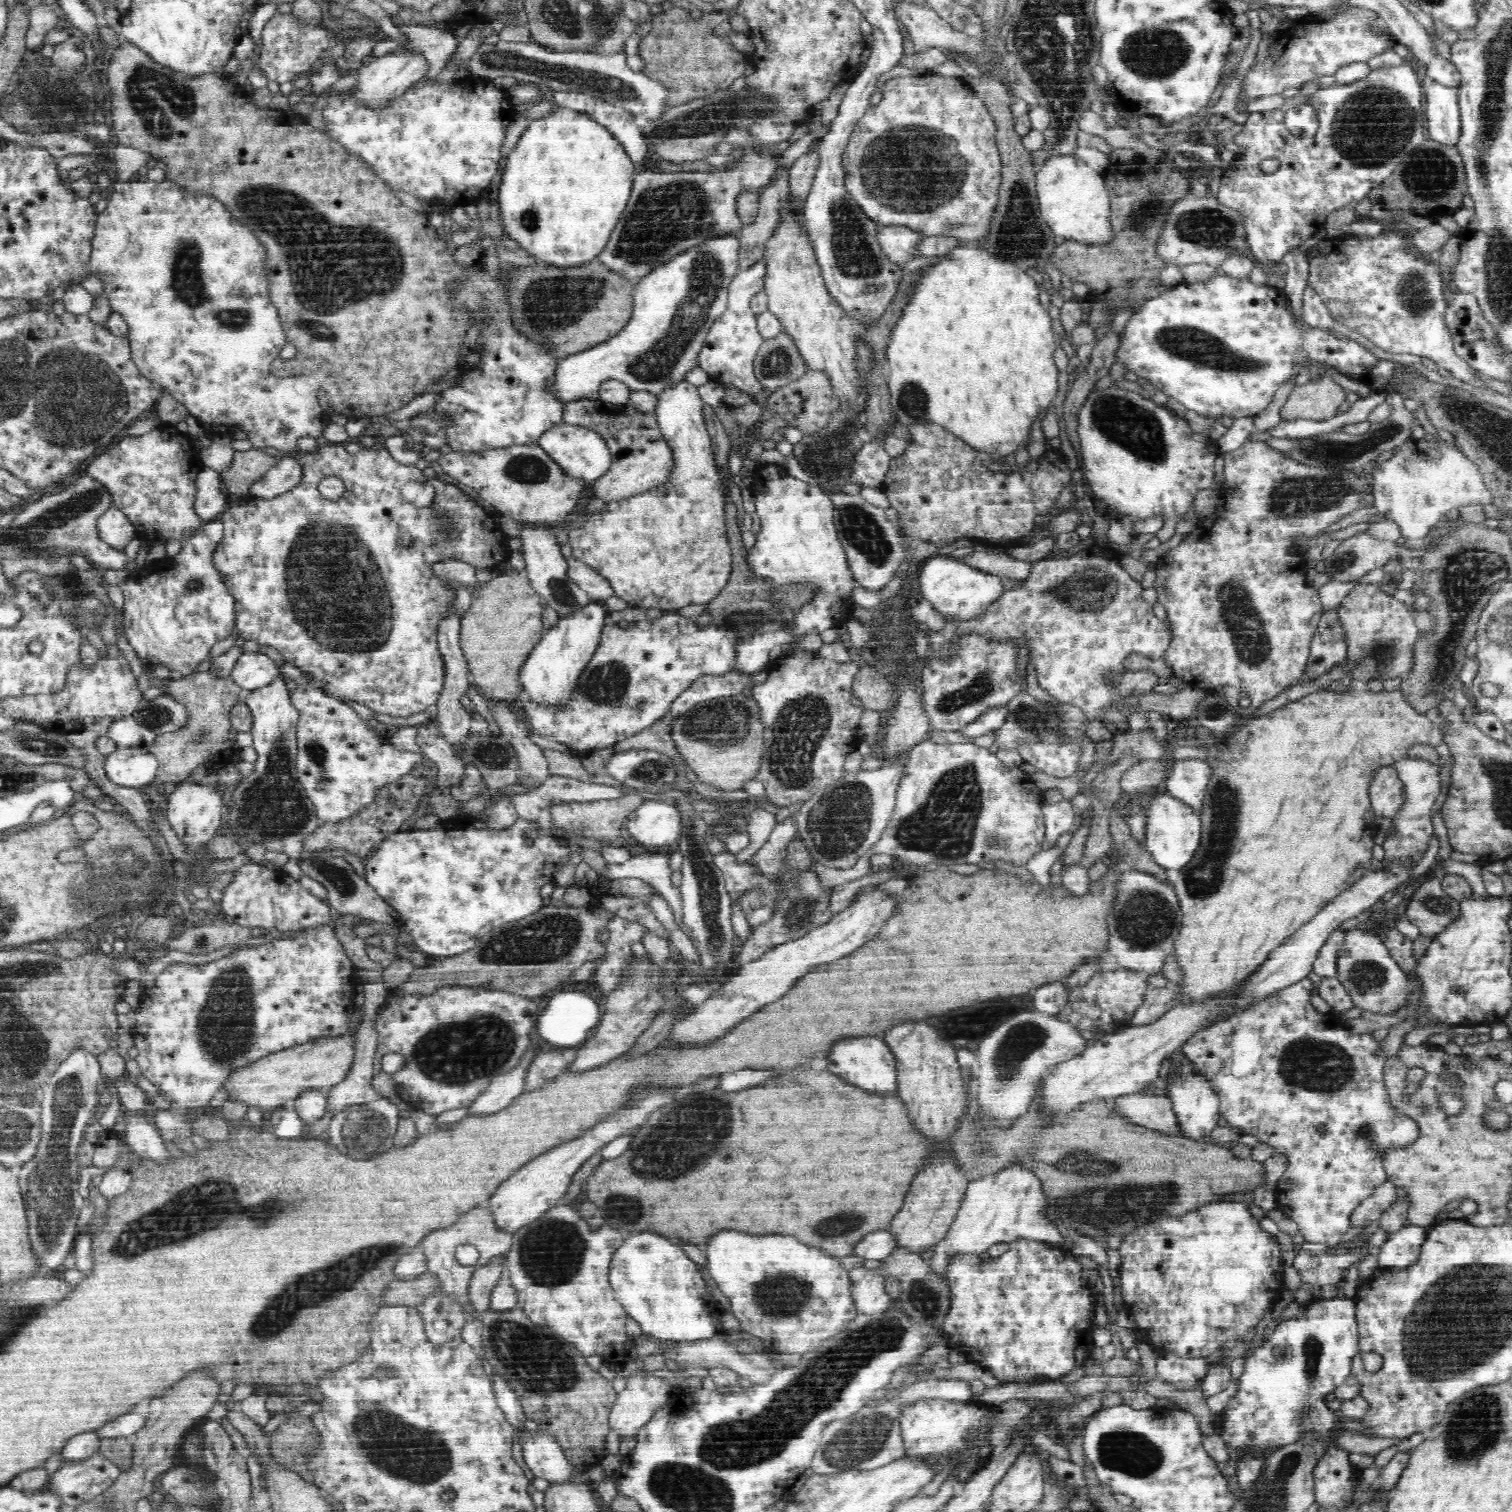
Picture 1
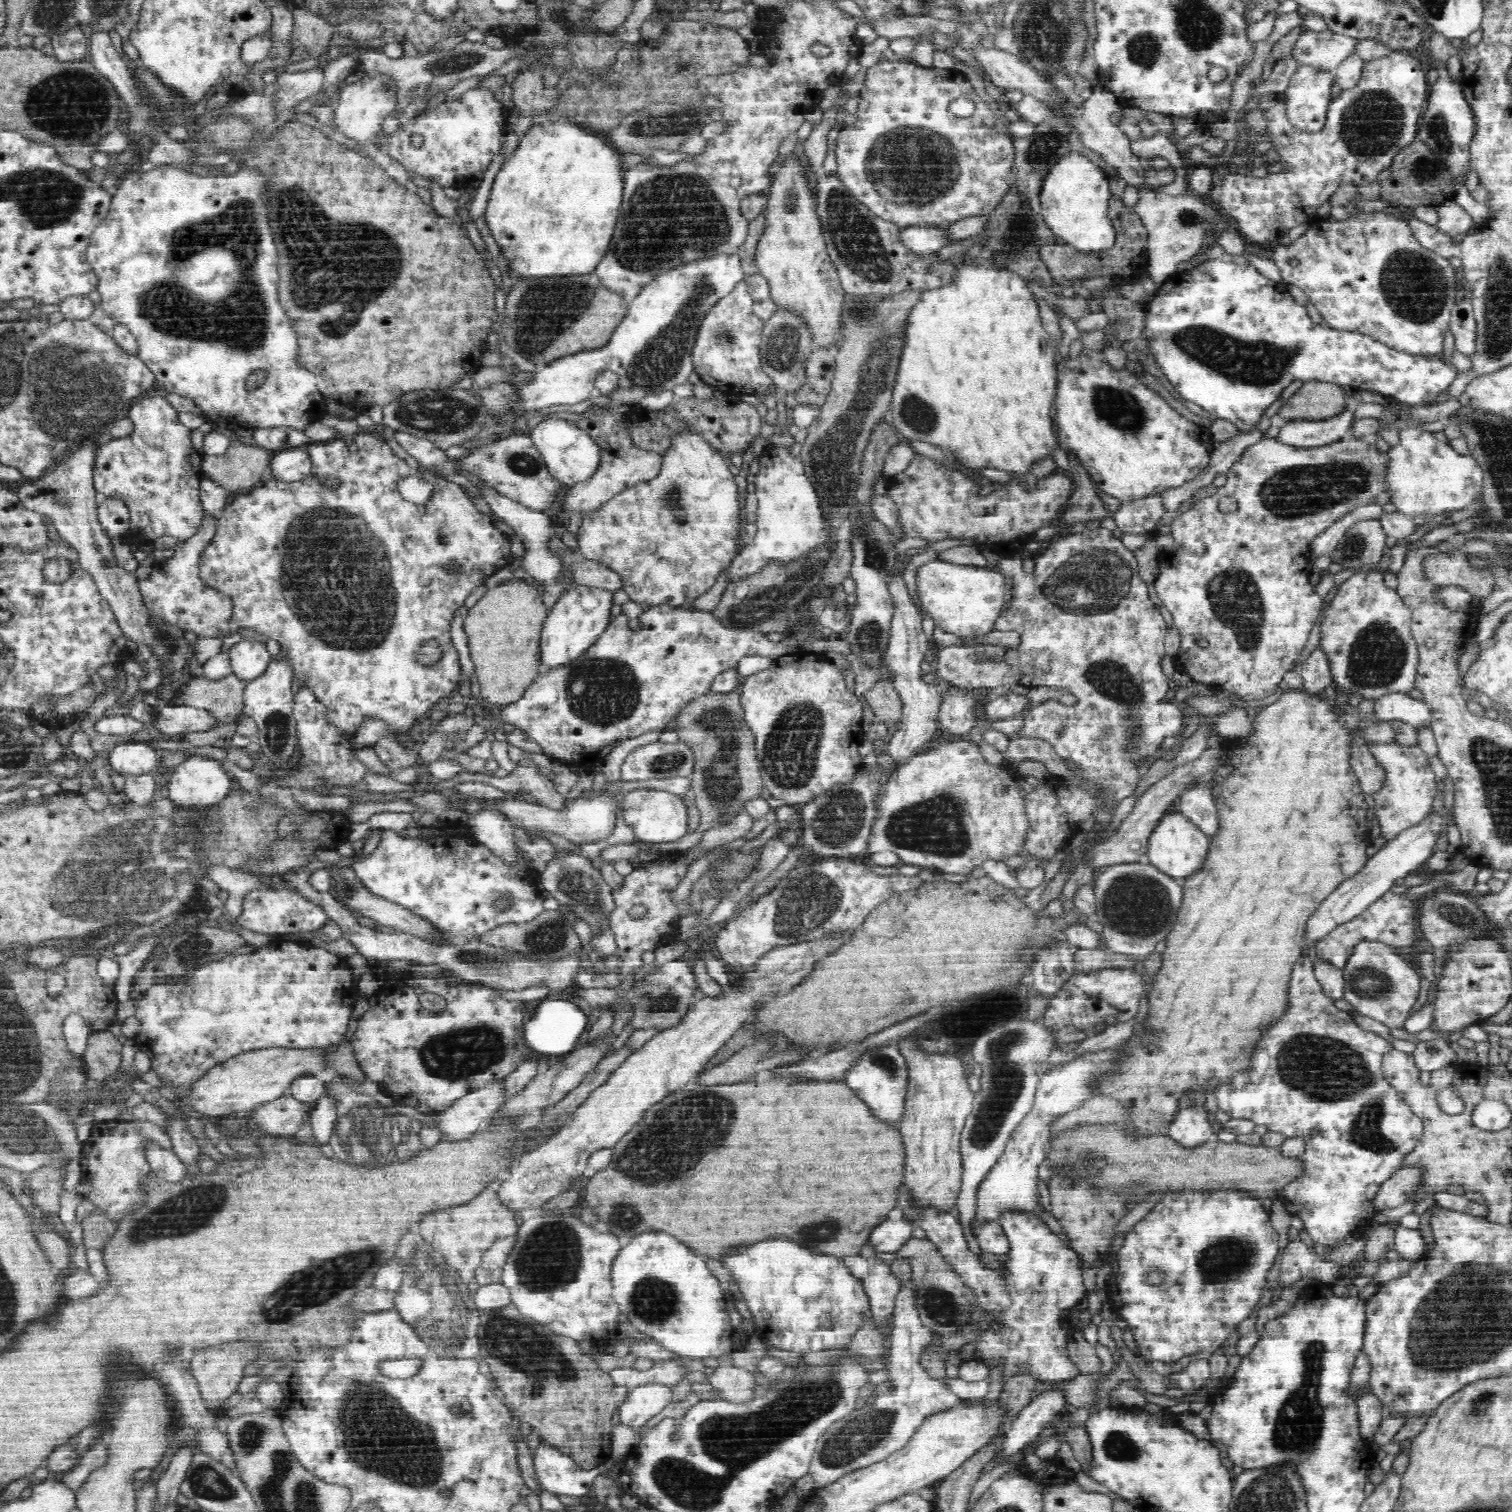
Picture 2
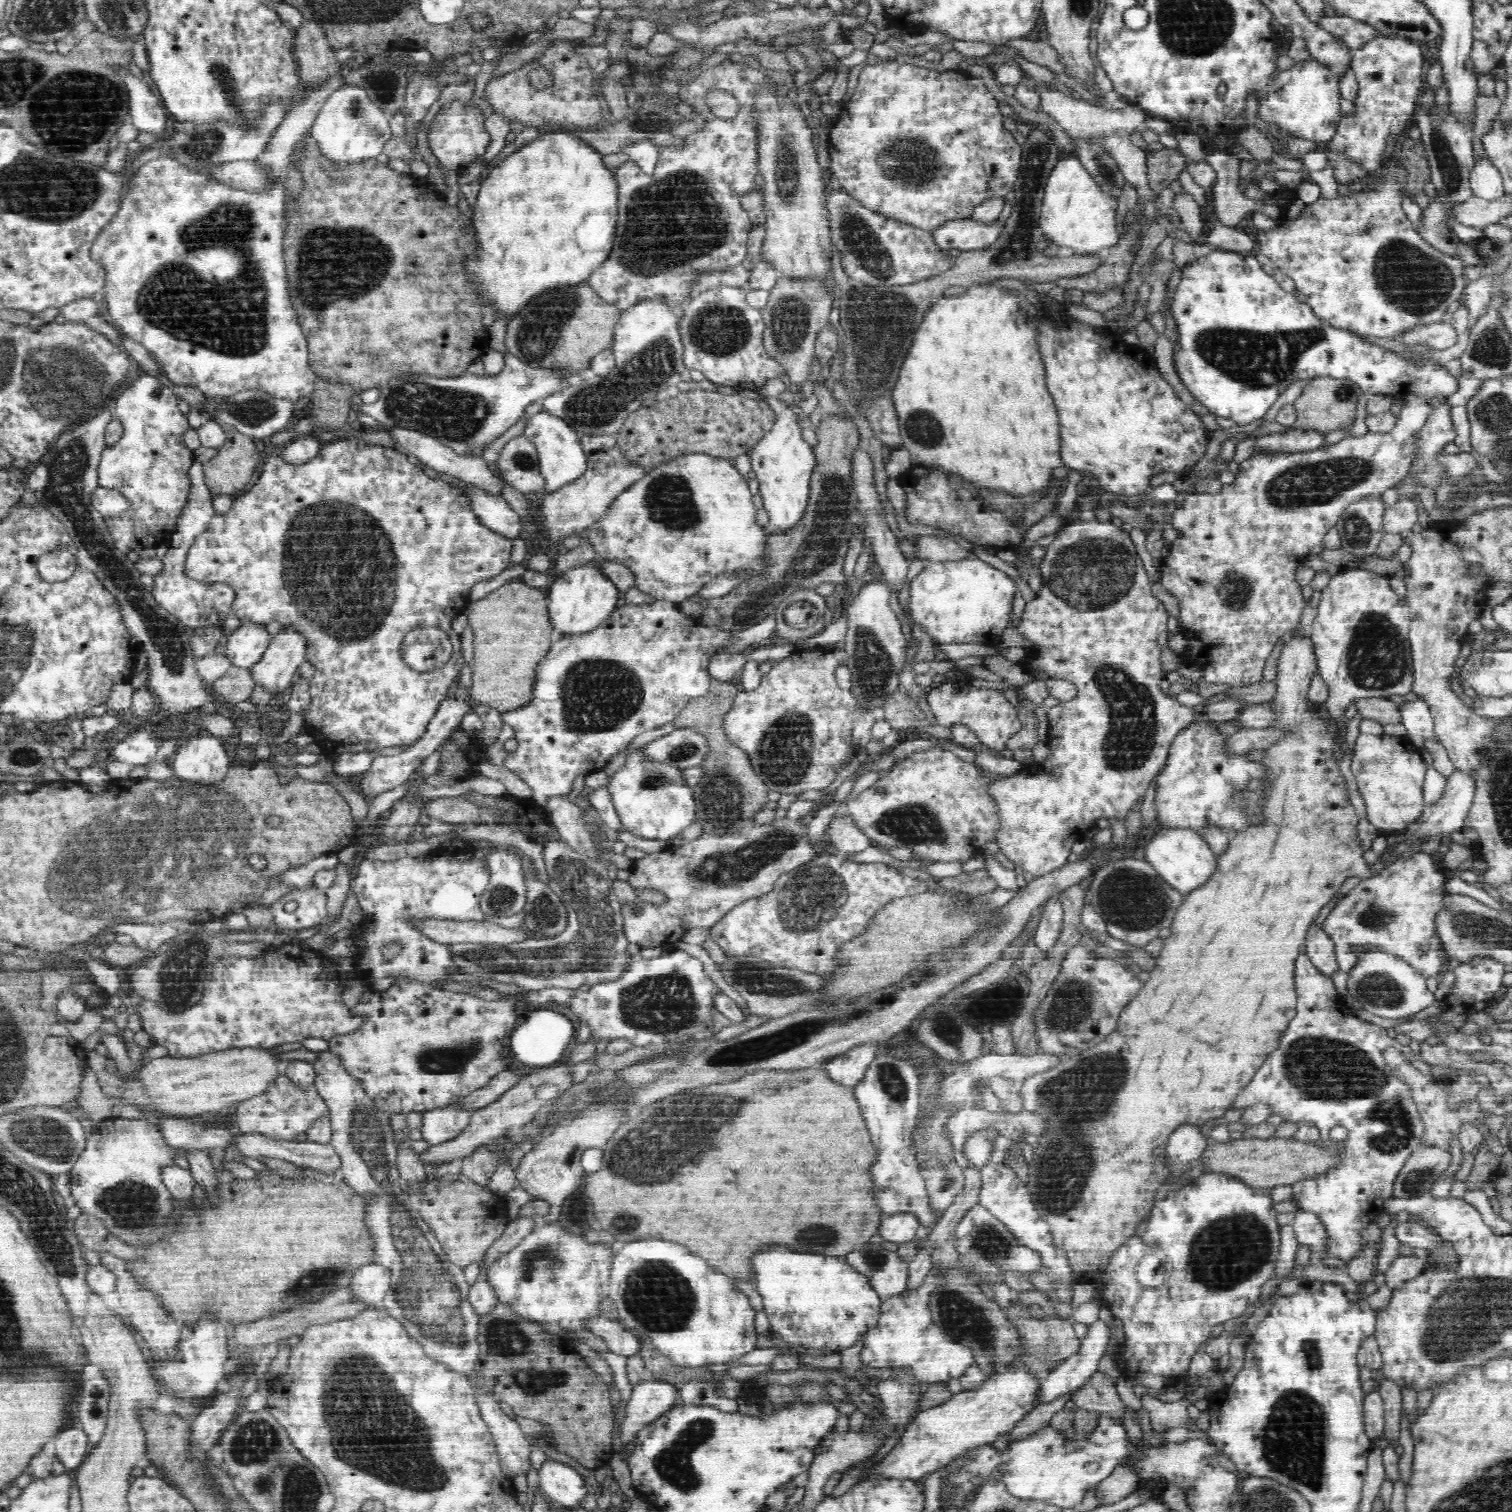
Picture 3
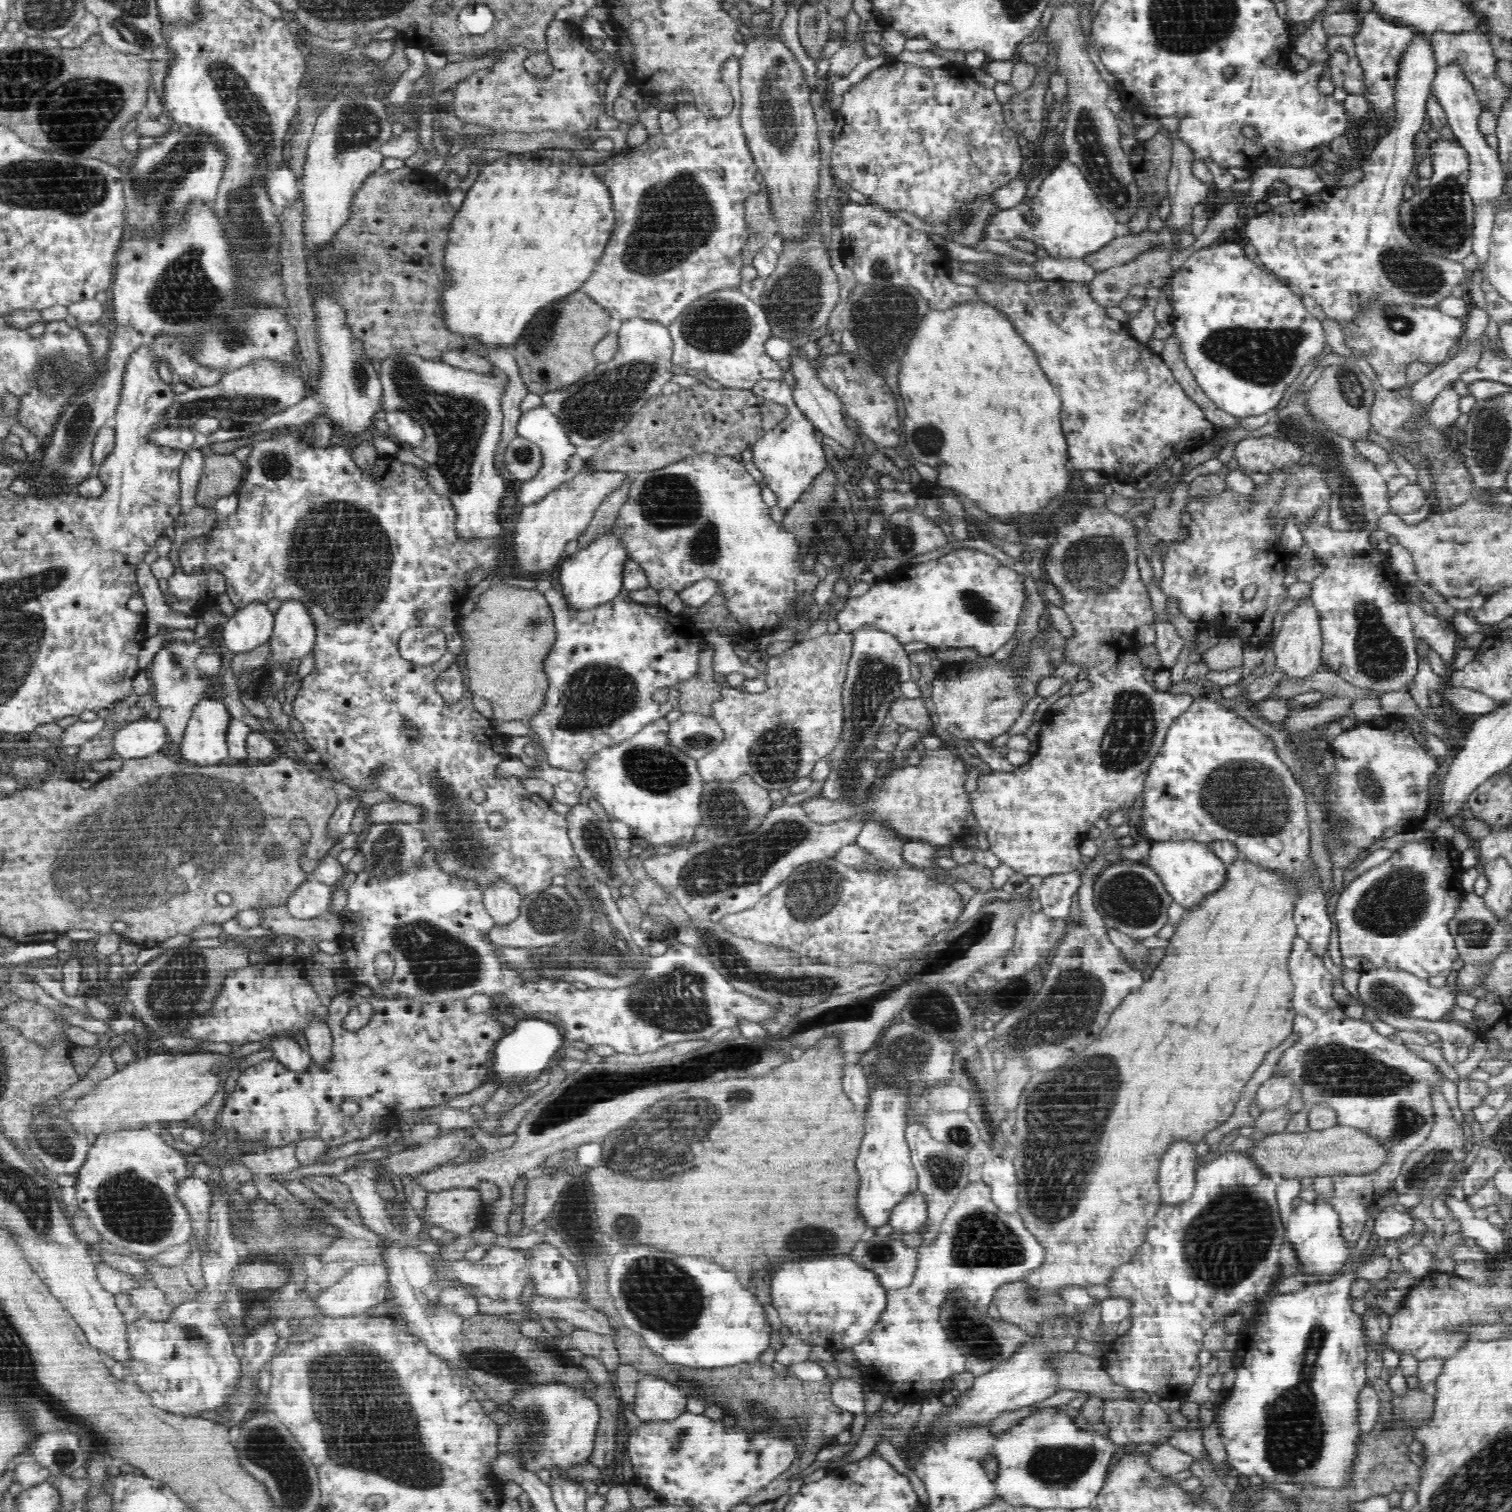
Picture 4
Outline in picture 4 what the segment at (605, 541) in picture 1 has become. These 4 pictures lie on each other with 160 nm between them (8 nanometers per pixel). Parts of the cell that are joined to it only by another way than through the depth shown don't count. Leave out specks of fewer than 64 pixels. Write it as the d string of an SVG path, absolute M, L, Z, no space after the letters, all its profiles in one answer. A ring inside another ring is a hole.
M696 453L664 468L635 474L628 502L618 513L614 529L622 534L623 548L629 558L643 567L650 588L658 592L669 588L680 593L696 580L720 578L716 583L724 595L725 607L740 623L736 634L748 640L772 636L780 630L784 610L790 608L790 602L796 600L798 594L812 592L820 580L818 575L802 574L802 548L792 532L782 530L780 522L774 524L770 520L768 506L760 495L763 486L748 474L743 462L733 457Z

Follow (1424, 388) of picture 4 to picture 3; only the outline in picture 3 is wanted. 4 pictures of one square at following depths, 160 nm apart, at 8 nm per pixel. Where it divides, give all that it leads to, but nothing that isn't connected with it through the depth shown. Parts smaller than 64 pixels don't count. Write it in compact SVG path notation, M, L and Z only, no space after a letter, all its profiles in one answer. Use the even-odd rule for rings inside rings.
M1408 396L1404 398L1404 408L1402 408L1396 424L1390 432L1375 433L1368 431L1364 436L1356 438L1350 436L1348 439L1342 439L1335 444L1326 447L1317 448L1314 451L1299 452L1299 454L1271 454L1252 455L1248 460L1244 460L1240 464L1240 472L1235 475L1235 482L1232 484L1223 484L1220 493L1193 493L1188 495L1183 506L1174 510L1169 520L1174 528L1179 530L1178 537L1172 542L1168 556L1161 562L1161 585L1169 592L1170 595L1178 599L1180 605L1179 630L1188 640L1188 648L1185 655L1185 662L1192 666L1197 666L1202 670L1202 680L1204 682L1212 682L1212 684L1229 684L1232 687L1252 686L1256 682L1262 682L1262 672L1266 668L1266 660L1270 656L1270 652L1278 640L1285 638L1288 634L1294 632L1294 628L1298 628L1300 620L1302 620L1302 612L1308 604L1308 600L1302 595L1302 587L1296 583L1296 570L1298 564L1304 562L1304 558L1309 554L1314 546L1318 546L1324 540L1324 536L1328 534L1331 528L1335 528L1336 522L1340 520L1340 514L1352 504L1358 502L1362 498L1368 498L1372 494L1382 494L1388 488L1392 488L1395 484L1407 477L1412 468L1412 464L1419 458L1418 453L1418 432L1430 416L1429 400L1432 397Z

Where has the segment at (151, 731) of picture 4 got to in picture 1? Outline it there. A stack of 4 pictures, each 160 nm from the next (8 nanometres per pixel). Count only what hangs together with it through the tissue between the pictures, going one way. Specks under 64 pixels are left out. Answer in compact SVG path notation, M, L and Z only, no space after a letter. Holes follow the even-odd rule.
M118 747L103 759L106 776L122 786L139 788L152 783L159 769L158 759L142 747Z

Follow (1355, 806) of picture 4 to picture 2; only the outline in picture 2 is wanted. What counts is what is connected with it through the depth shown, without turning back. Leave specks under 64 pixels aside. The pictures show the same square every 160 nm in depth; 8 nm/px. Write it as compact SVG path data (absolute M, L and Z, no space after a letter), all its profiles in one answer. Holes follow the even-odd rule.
M1395 742L1367 746L1372 751L1372 758L1376 759L1381 770L1384 770L1385 778L1381 781L1380 792L1376 792L1376 796L1373 797L1376 803L1374 810L1380 822L1382 837L1391 842L1400 832L1417 826L1429 816L1438 792L1436 776L1428 761L1430 757L1421 746L1400 745Z

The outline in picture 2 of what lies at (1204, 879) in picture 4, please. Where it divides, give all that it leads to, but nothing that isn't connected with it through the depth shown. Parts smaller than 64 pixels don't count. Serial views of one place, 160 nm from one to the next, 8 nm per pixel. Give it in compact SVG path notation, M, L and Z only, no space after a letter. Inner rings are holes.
M1172 809L1162 816L1161 822L1154 828L1148 842L1145 860L1165 875L1180 881L1202 870L1210 844L1211 838L1201 832L1196 824Z

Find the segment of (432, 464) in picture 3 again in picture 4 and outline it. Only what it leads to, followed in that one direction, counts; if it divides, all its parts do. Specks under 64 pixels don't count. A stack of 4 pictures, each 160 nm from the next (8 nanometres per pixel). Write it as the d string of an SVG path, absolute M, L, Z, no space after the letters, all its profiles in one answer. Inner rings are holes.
M392 410L386 412L385 420L389 426L389 434L391 438L405 447L421 447L424 444L424 430L415 421L410 418L407 412L401 410Z

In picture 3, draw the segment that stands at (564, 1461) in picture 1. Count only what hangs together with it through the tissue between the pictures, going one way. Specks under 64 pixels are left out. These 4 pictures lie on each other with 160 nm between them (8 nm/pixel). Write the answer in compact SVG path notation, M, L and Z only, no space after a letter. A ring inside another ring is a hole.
M547 1458L537 1471L541 1490L553 1500L555 1507L566 1509L577 1508L582 1498L588 1494L585 1478L567 1464Z

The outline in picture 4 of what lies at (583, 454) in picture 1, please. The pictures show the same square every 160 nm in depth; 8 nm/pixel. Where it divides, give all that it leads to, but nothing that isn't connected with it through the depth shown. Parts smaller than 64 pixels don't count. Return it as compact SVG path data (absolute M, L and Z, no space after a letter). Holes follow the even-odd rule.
M542 405L522 413L516 430L520 436L536 444L540 448L543 457L542 468L536 476L533 476L530 480L520 482L522 486L518 490L518 500L522 504L532 504L542 500L546 495L550 495L552 491L572 480L572 477L578 475L586 466L586 462L576 453L577 446L572 444L558 417L554 416L548 410L548 407Z

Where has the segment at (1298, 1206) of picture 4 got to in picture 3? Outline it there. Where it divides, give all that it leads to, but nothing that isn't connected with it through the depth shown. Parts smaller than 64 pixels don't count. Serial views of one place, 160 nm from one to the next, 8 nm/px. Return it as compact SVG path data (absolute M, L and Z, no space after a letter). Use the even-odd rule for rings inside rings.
M1298 1209L1294 1213L1292 1226L1299 1244L1304 1244L1314 1250L1312 1254L1322 1252L1324 1244L1326 1244L1327 1252L1327 1229L1315 1212Z

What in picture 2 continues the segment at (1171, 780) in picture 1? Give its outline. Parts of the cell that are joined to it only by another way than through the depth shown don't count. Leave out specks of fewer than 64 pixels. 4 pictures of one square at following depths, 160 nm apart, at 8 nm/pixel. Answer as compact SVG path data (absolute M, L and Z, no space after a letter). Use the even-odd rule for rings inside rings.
M1200 781L1186 787L1179 796L1180 813L1189 821L1196 824L1201 832L1209 838L1214 838L1220 830L1220 820L1217 809L1212 800L1212 793L1208 791L1208 781Z

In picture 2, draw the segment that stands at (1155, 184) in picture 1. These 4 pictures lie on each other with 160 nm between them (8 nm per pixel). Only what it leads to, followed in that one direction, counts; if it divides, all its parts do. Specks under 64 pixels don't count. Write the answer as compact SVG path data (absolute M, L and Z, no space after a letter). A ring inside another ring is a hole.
M1111 195L1109 200L1109 217L1116 231L1115 243L1103 251L1085 253L1071 245L1058 246L1058 244L1044 245L1039 254L1046 262L1046 268L1053 280L1058 284L1068 284L1070 280L1086 278L1086 276L1118 276L1124 278L1144 278L1148 272L1146 269L1146 242L1148 240L1147 228L1143 225L1141 218L1136 214L1134 207L1126 207L1122 198Z

